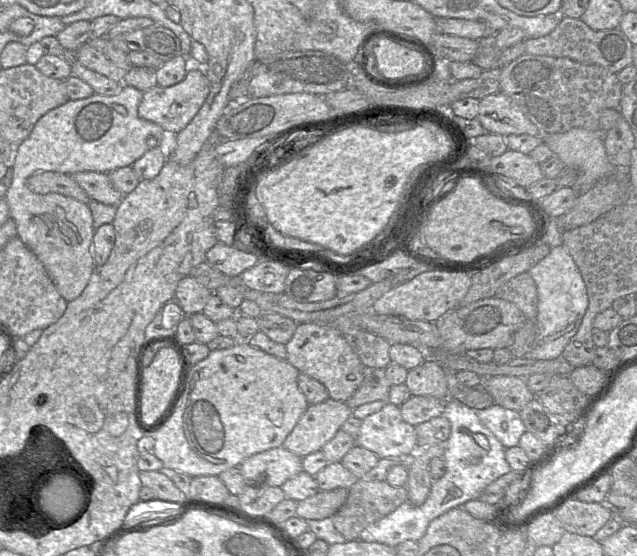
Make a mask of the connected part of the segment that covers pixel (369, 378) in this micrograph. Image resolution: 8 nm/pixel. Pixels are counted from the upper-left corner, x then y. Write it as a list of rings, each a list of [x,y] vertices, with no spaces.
[[[364,365],[364,380],[356,392],[346,401],[346,404],[353,410],[360,405],[374,401],[388,403],[391,385],[386,378],[385,369]]]

